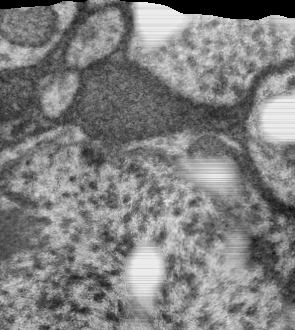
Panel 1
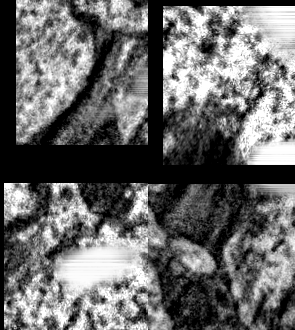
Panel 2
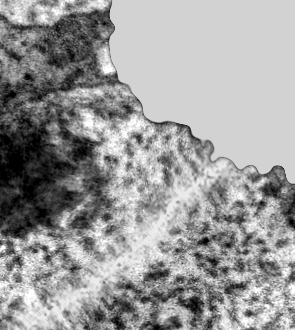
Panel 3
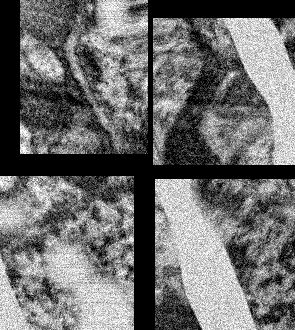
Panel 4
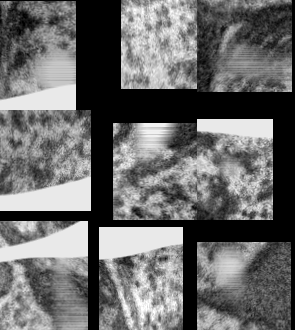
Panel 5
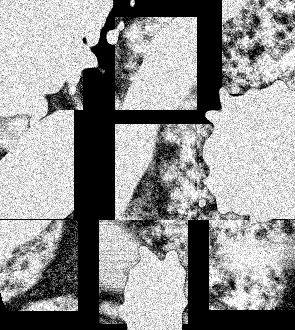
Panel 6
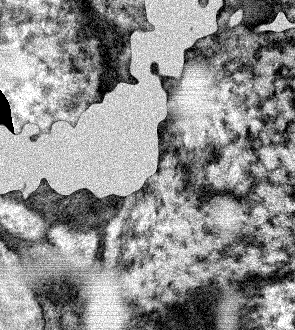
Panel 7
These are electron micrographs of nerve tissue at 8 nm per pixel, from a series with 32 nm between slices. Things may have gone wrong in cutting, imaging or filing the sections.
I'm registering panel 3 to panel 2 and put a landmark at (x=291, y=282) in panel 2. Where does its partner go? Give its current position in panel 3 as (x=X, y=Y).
(x=99, y=152)

